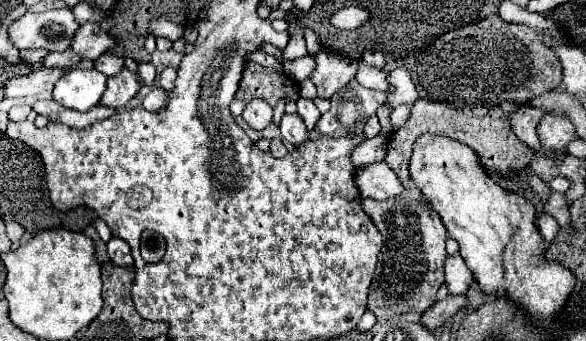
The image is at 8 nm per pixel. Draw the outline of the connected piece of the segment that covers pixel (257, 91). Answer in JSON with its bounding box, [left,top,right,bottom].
[237,61,299,107]

